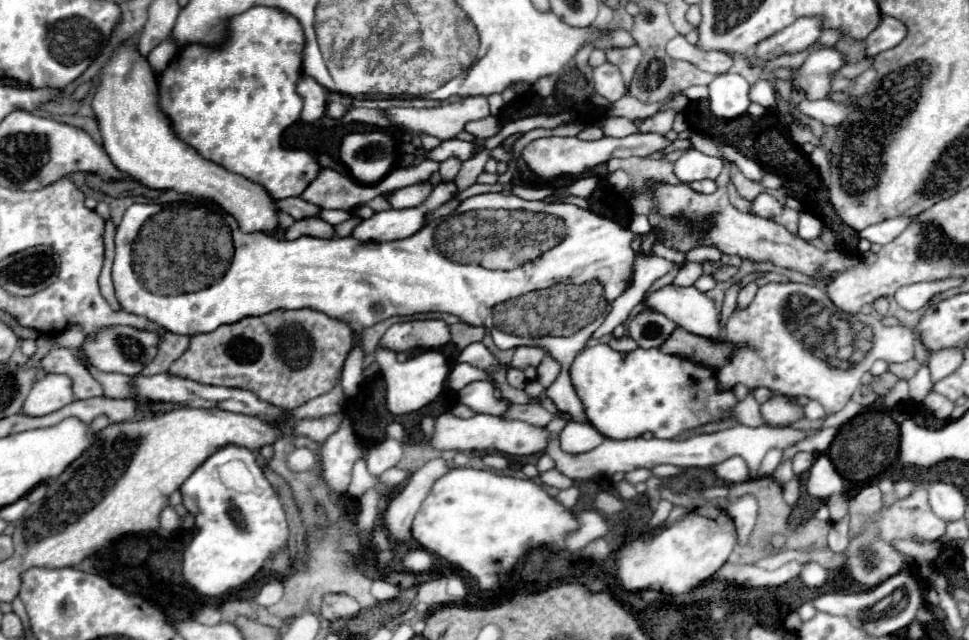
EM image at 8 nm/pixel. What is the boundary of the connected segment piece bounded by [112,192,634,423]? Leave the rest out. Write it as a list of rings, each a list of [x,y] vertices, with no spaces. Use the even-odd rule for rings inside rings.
[[[502,192],[475,195],[463,201],[457,213],[483,209],[522,209],[555,215],[566,223],[564,239],[556,247],[524,263],[522,267],[514,267],[510,271],[492,271],[480,265],[460,265],[456,261],[448,261],[434,247],[432,239],[438,219],[428,221],[428,225],[424,225],[420,233],[414,233],[408,239],[386,243],[358,241],[354,237],[298,237],[294,241],[288,241],[276,239],[260,231],[244,233],[234,221],[230,221],[228,225],[232,231],[234,255],[226,275],[218,283],[202,291],[164,297],[150,293],[138,281],[130,263],[132,243],[136,241],[140,227],[146,219],[150,219],[163,207],[154,203],[134,203],[126,209],[116,229],[116,257],[112,267],[112,281],[116,289],[116,299],[120,301],[124,311],[146,317],[162,329],[178,335],[210,333],[224,323],[236,323],[244,317],[264,315],[274,309],[316,309],[328,313],[328,317],[340,317],[354,331],[358,331],[358,335],[362,335],[366,327],[394,315],[404,317],[428,311],[452,313],[464,323],[486,327],[498,349],[514,349],[520,345],[538,345],[546,349],[562,365],[558,381],[554,381],[546,389],[546,395],[562,413],[570,415],[572,421],[588,421],[584,405],[570,383],[568,367],[574,357],[584,349],[596,325],[586,325],[584,331],[578,331],[572,337],[544,337],[544,341],[530,341],[530,337],[516,337],[492,329],[492,309],[500,301],[516,299],[524,293],[548,289],[558,283],[584,285],[592,281],[598,281],[604,287],[606,301],[612,303],[628,287],[628,281],[634,271],[634,251],[630,247],[634,233],[630,229],[624,229],[606,217],[600,217],[586,209],[578,209],[576,205],[568,203],[546,205],[542,201],[526,201],[516,195],[502,195]]]

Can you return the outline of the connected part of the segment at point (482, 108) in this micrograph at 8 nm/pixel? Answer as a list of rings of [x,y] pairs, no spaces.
[[[464,97],[432,109],[388,109],[386,115],[414,133],[428,133],[438,139],[454,139],[468,121],[490,115],[488,97]]]

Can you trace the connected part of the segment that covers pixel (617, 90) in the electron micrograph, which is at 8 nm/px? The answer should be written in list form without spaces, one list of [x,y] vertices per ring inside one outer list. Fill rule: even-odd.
[[[604,63],[596,67],[592,83],[594,83],[594,91],[606,97],[610,103],[616,103],[626,95],[626,85],[620,75],[620,69],[616,69],[616,65],[612,63]]]

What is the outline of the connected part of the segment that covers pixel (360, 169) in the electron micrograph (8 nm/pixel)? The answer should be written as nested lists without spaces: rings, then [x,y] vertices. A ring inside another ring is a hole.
[[[384,131],[350,133],[340,147],[340,159],[350,169],[352,177],[364,185],[386,177],[398,157],[396,139]]]

